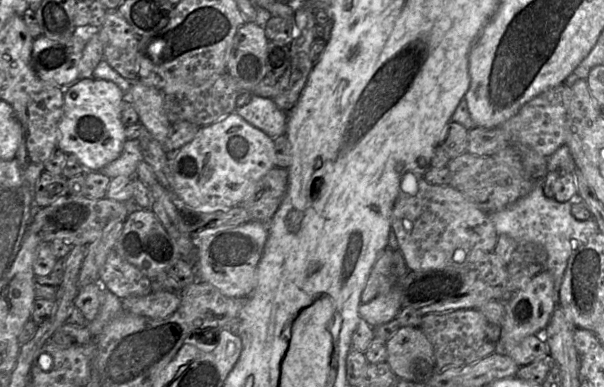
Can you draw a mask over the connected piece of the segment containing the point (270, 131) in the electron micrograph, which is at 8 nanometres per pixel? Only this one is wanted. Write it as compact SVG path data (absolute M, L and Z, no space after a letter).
M253 95L249 103L237 108L235 112L272 139L287 132L288 114L271 98Z

